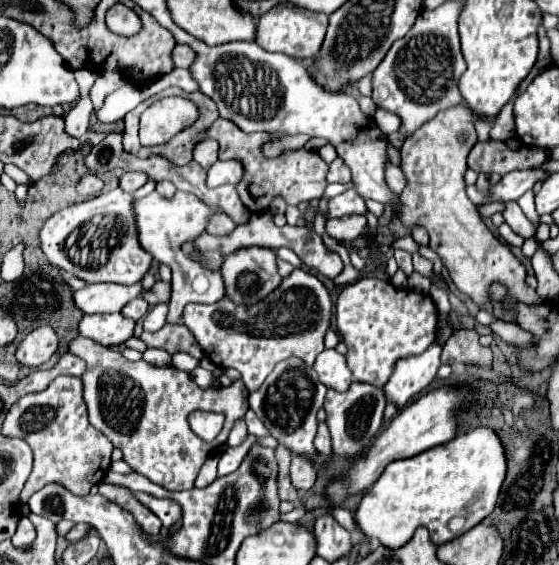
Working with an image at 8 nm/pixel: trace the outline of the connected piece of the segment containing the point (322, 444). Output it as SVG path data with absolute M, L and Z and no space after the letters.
M319 421L319 425L317 425L315 449L317 449L323 457L329 457L329 455L331 455L331 439L329 439L329 429L327 429L325 421Z

